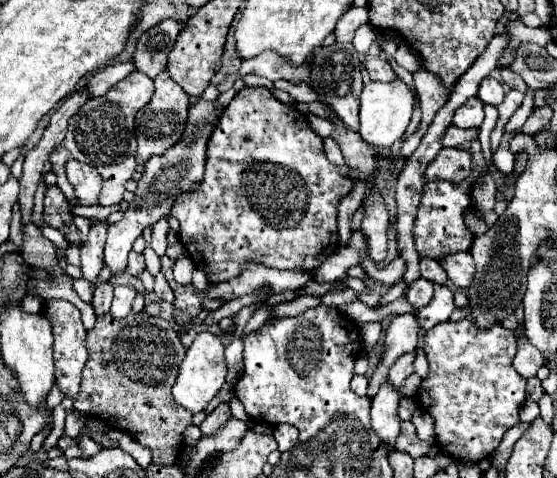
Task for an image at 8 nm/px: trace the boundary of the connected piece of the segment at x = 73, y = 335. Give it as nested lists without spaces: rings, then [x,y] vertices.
[[[50,300],[46,304],[46,318],[52,322],[52,330],[54,330],[54,362],[56,362],[56,383],[60,386],[60,390],[64,392],[64,396],[74,398],[78,394],[80,388],[80,380],[82,380],[82,370],[86,366],[88,360],[88,350],[86,350],[86,330],[82,326],[80,320],[80,312],[74,304],[66,302],[66,300]]]

